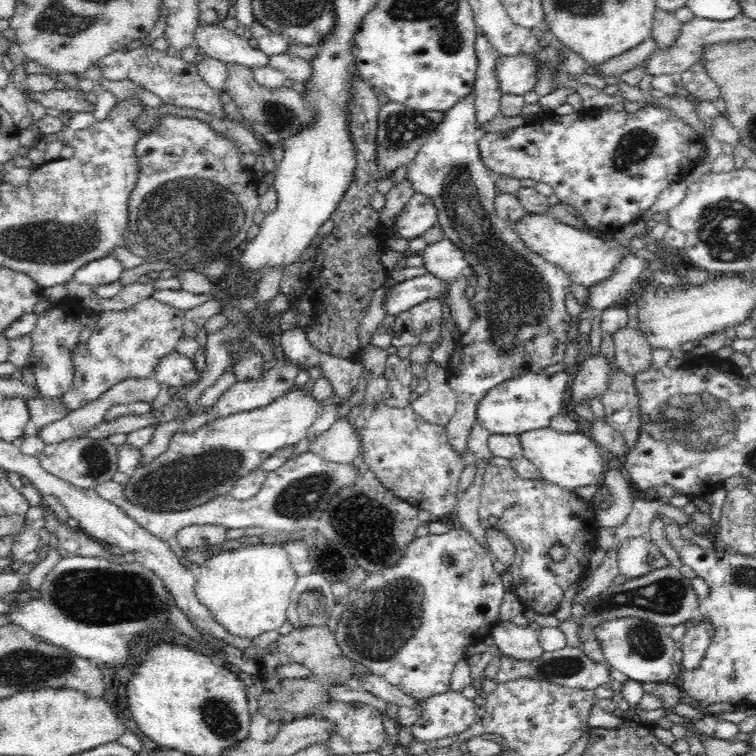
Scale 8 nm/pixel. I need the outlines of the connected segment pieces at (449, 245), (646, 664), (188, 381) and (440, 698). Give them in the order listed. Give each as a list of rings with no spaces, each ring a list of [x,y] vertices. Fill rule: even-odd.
[[[441,238],[438,242],[429,244],[421,255],[428,274],[450,286],[458,276],[462,276],[469,269],[464,252],[448,238]]]
[[[630,616],[626,618],[612,618],[602,622],[600,626],[596,626],[594,630],[594,639],[602,645],[603,657],[605,661],[611,666],[626,674],[628,678],[636,680],[636,682],[667,682],[670,675],[677,672],[676,663],[674,661],[674,654],[676,654],[676,641],[669,635],[670,627],[660,626],[651,620]]]
[[[176,351],[160,358],[153,376],[158,382],[178,390],[183,386],[194,387],[196,382],[202,378],[200,371],[194,365],[194,359]]]
[[[458,691],[435,694],[424,700],[424,709],[412,724],[412,735],[419,742],[462,734],[477,720],[477,705]]]

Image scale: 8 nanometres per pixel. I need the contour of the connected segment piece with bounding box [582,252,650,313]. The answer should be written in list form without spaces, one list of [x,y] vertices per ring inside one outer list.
[[[631,252],[625,255],[625,258],[619,263],[613,276],[607,280],[588,288],[588,308],[584,310],[593,310],[598,313],[609,307],[614,307],[616,303],[623,300],[626,296],[631,294],[631,285],[638,280],[646,280],[647,269],[650,268],[648,261]]]

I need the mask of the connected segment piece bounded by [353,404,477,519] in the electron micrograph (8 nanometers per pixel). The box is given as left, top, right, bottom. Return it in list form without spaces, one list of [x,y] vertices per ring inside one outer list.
[[[382,404],[360,405],[361,411],[354,418],[354,430],[361,440],[361,453],[364,465],[371,470],[380,484],[389,490],[396,498],[415,506],[420,510],[431,512],[437,519],[446,519],[454,514],[458,504],[458,482],[460,473],[468,464],[477,461],[477,456],[471,450],[464,450],[458,454],[450,443],[446,434],[445,425],[436,425],[424,420],[409,405],[406,409],[388,407]]]

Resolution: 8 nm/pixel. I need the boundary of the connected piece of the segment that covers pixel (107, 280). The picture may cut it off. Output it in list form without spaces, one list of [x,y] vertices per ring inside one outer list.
[[[114,254],[108,255],[82,266],[76,270],[74,281],[94,287],[117,282],[126,269],[115,257]]]

